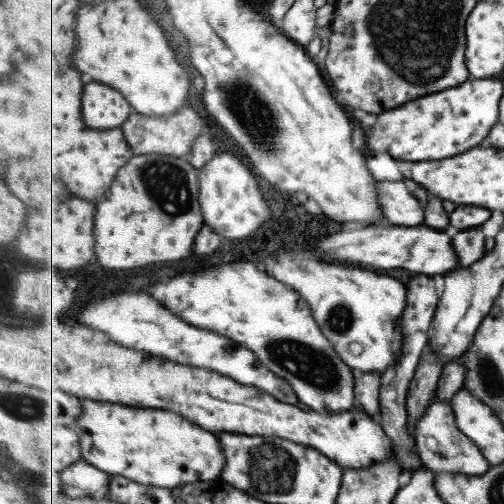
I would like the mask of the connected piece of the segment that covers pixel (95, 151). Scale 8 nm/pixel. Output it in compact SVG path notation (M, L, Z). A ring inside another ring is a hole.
M122 128L113 130L87 130L87 138L81 142L81 148L75 152L65 152L58 156L58 167L63 180L74 196L97 203L97 200L111 188L117 178L117 172L136 156L132 145L125 138Z

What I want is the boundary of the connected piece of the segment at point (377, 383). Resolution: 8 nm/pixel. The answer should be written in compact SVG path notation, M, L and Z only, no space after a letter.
M358 372L356 408L364 410L373 418L379 421L381 410L379 402L382 389L382 375L379 372Z

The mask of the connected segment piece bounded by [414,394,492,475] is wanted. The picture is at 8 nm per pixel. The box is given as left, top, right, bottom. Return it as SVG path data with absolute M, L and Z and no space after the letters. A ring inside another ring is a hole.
M435 394L433 402L429 403L429 410L424 418L416 424L414 432L418 454L425 468L435 473L447 472L458 475L484 475L492 465L485 458L479 446L466 436L456 424L456 412L447 399Z

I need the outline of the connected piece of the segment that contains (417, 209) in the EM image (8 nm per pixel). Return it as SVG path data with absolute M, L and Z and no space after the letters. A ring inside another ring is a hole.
M377 182L381 210L393 225L425 224L421 202L407 190L405 182Z

